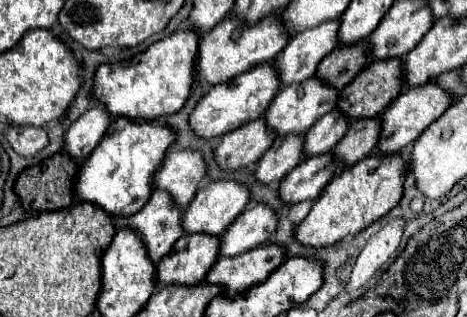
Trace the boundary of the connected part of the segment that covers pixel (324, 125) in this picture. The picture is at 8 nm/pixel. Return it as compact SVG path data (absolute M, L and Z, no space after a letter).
M336 110L326 114L304 134L304 148L302 148L304 158L326 154L336 146L336 142L346 134L346 130L348 120L344 120L344 116L340 116Z

